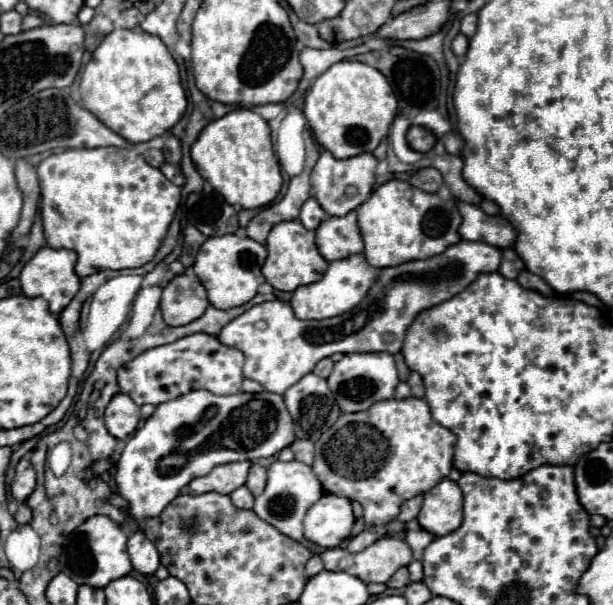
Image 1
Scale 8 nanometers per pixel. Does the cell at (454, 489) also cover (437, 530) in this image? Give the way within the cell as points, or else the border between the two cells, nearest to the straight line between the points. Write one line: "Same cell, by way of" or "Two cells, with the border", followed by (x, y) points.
Same cell, by way of (445, 508)

